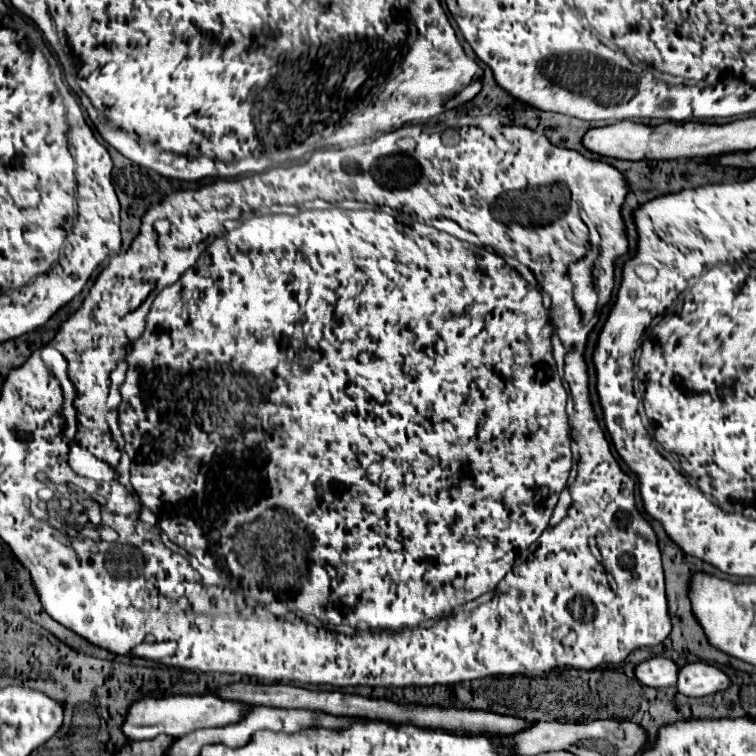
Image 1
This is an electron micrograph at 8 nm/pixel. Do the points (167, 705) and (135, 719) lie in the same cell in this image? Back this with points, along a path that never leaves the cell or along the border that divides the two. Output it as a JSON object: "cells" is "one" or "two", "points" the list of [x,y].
{"cells":"one","points":[[152,719]]}

